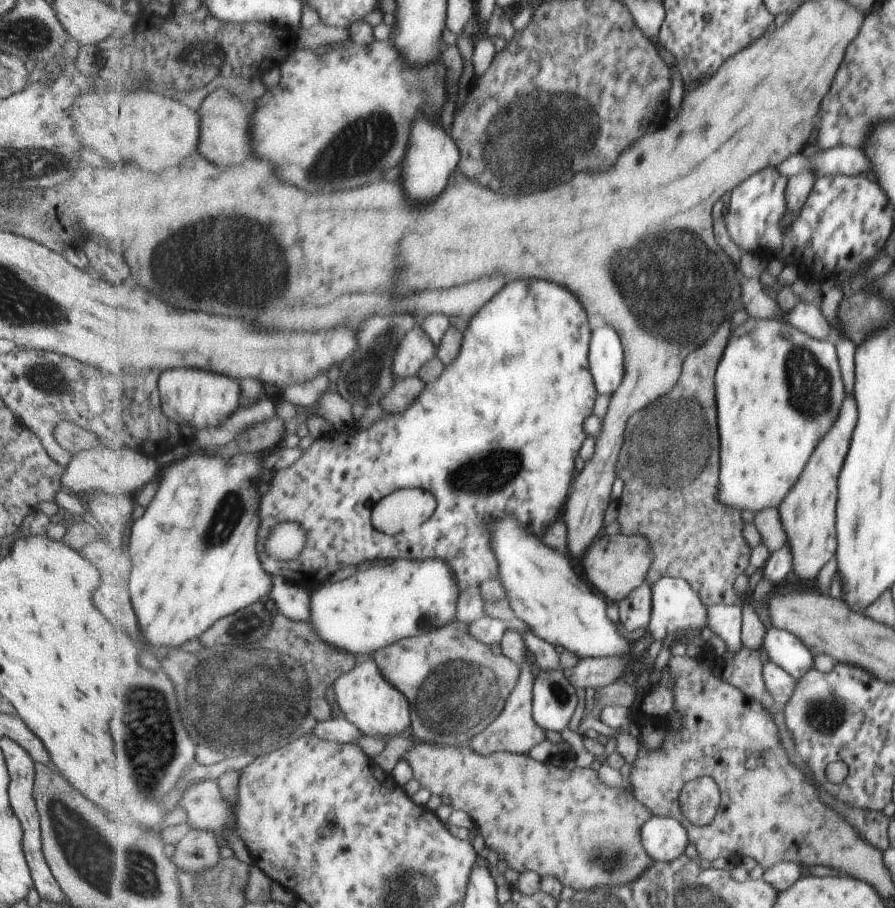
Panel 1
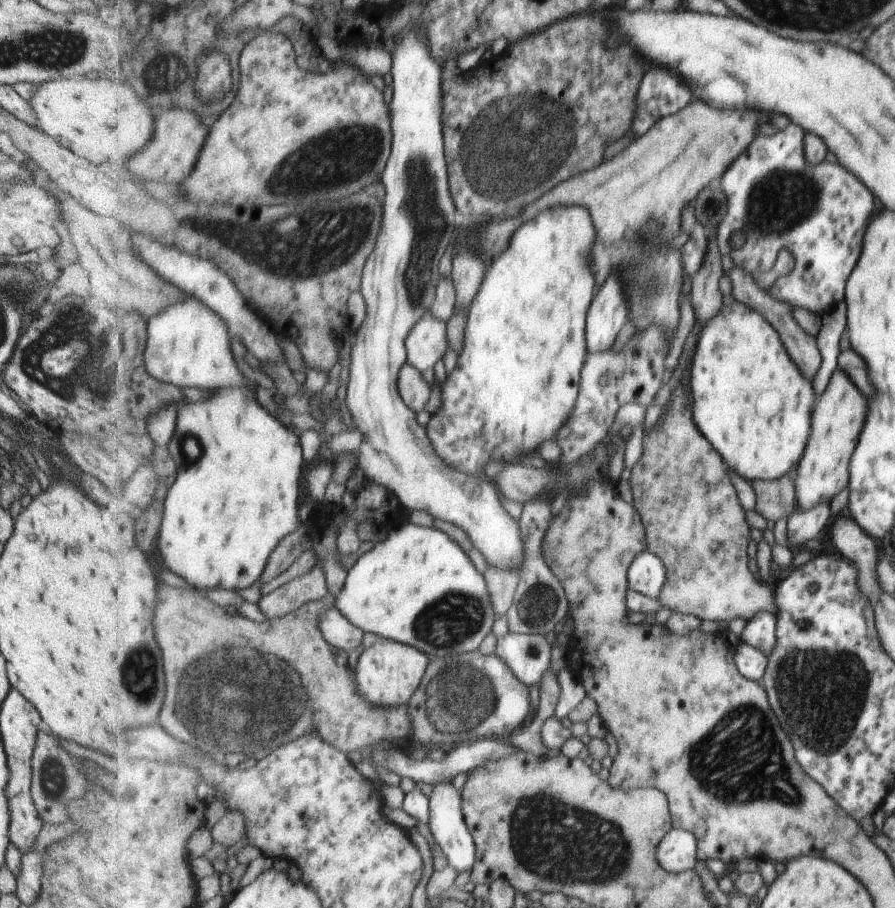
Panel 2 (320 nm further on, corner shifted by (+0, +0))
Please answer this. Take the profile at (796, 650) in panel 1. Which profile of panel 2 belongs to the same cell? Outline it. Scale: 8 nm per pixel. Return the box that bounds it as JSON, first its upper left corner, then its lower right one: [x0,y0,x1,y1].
[742,611,778,657]

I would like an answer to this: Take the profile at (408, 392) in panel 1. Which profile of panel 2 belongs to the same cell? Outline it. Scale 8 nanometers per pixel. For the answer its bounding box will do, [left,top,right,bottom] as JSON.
[399,362,432,413]

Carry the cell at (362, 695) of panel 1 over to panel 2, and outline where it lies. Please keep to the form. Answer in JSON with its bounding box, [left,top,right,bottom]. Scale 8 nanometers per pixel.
[356,639,432,708]

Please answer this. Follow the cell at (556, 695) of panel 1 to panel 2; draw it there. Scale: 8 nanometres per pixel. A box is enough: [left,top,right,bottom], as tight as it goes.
[497,632,552,688]

